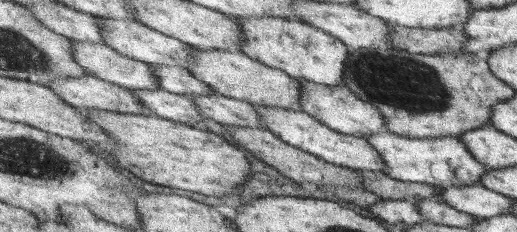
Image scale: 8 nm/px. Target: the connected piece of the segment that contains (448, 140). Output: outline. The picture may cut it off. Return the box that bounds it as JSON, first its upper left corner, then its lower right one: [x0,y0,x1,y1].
[363,130,490,187]

